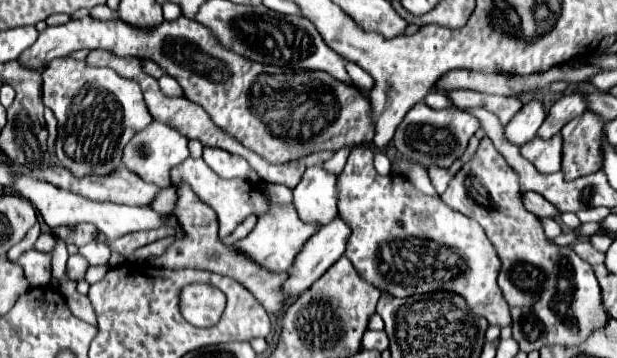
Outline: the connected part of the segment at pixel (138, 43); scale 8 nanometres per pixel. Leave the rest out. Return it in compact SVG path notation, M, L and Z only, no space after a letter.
M83 17L65 25L47 27L39 33L31 49L19 55L19 63L35 69L79 49L99 47L115 51L115 55L139 55L159 63L183 87L185 99L207 109L217 127L269 163L289 163L315 151L337 151L339 147L371 143L375 135L369 101L365 95L357 95L359 91L355 87L343 85L323 71L251 63L243 55L223 47L205 25L187 17L171 23L163 21L151 31L133 29L121 19L117 23L95 23L91 17Z

